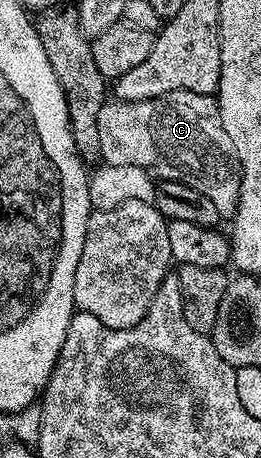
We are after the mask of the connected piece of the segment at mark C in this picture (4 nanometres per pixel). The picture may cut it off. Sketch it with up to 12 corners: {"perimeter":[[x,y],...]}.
{"perimeter":[[211,93],[108,99],[103,164],[186,183],[231,218],[235,147]]}

